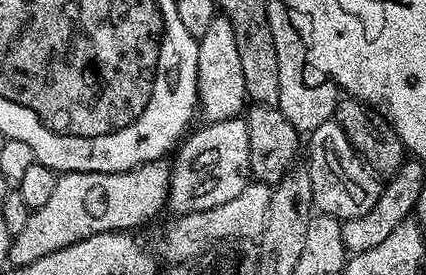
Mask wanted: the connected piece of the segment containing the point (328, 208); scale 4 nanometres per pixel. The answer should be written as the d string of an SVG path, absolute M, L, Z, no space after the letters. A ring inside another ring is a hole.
M334 119L324 121L324 125L309 132L308 139L311 139L308 170L312 181L315 208L321 214L331 215L339 221L364 217L364 213L368 213L368 209L372 209L372 205L376 205L376 201L382 196L383 184L379 176L370 170L365 159L350 145L342 127ZM342 151L346 151L346 175L338 164Z

